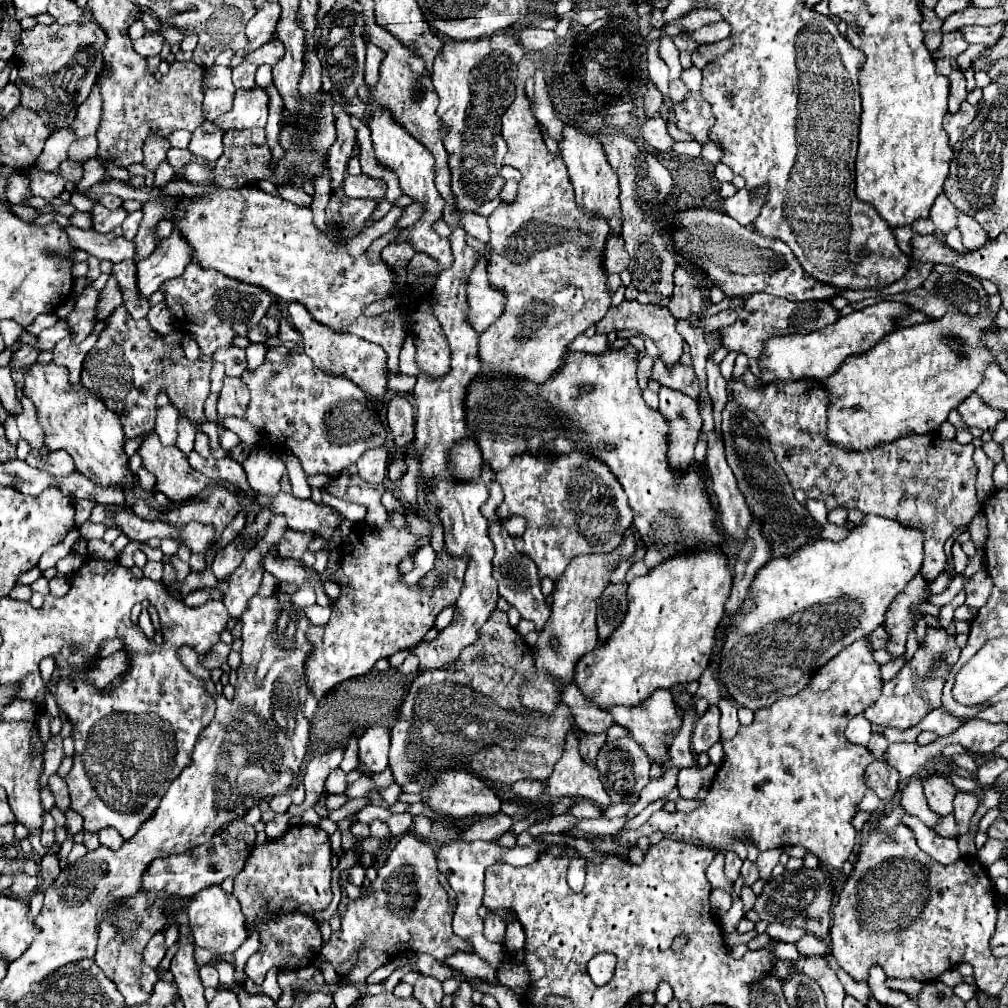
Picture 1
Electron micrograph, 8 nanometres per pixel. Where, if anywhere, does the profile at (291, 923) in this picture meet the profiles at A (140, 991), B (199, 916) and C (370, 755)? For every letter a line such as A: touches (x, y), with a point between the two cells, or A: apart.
A: touches (245, 860)
B: touches (242, 911)
C: apart

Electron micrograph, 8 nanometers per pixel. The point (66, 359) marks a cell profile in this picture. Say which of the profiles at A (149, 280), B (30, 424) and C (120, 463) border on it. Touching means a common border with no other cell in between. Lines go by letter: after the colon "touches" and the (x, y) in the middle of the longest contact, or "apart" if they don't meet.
A: apart
B: apart
C: touches (67, 371)

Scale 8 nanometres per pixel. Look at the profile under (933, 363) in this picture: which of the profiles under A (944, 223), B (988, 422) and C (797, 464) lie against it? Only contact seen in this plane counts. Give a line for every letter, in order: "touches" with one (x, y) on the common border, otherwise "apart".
A: apart
B: touches (964, 399)
C: touches (864, 449)

